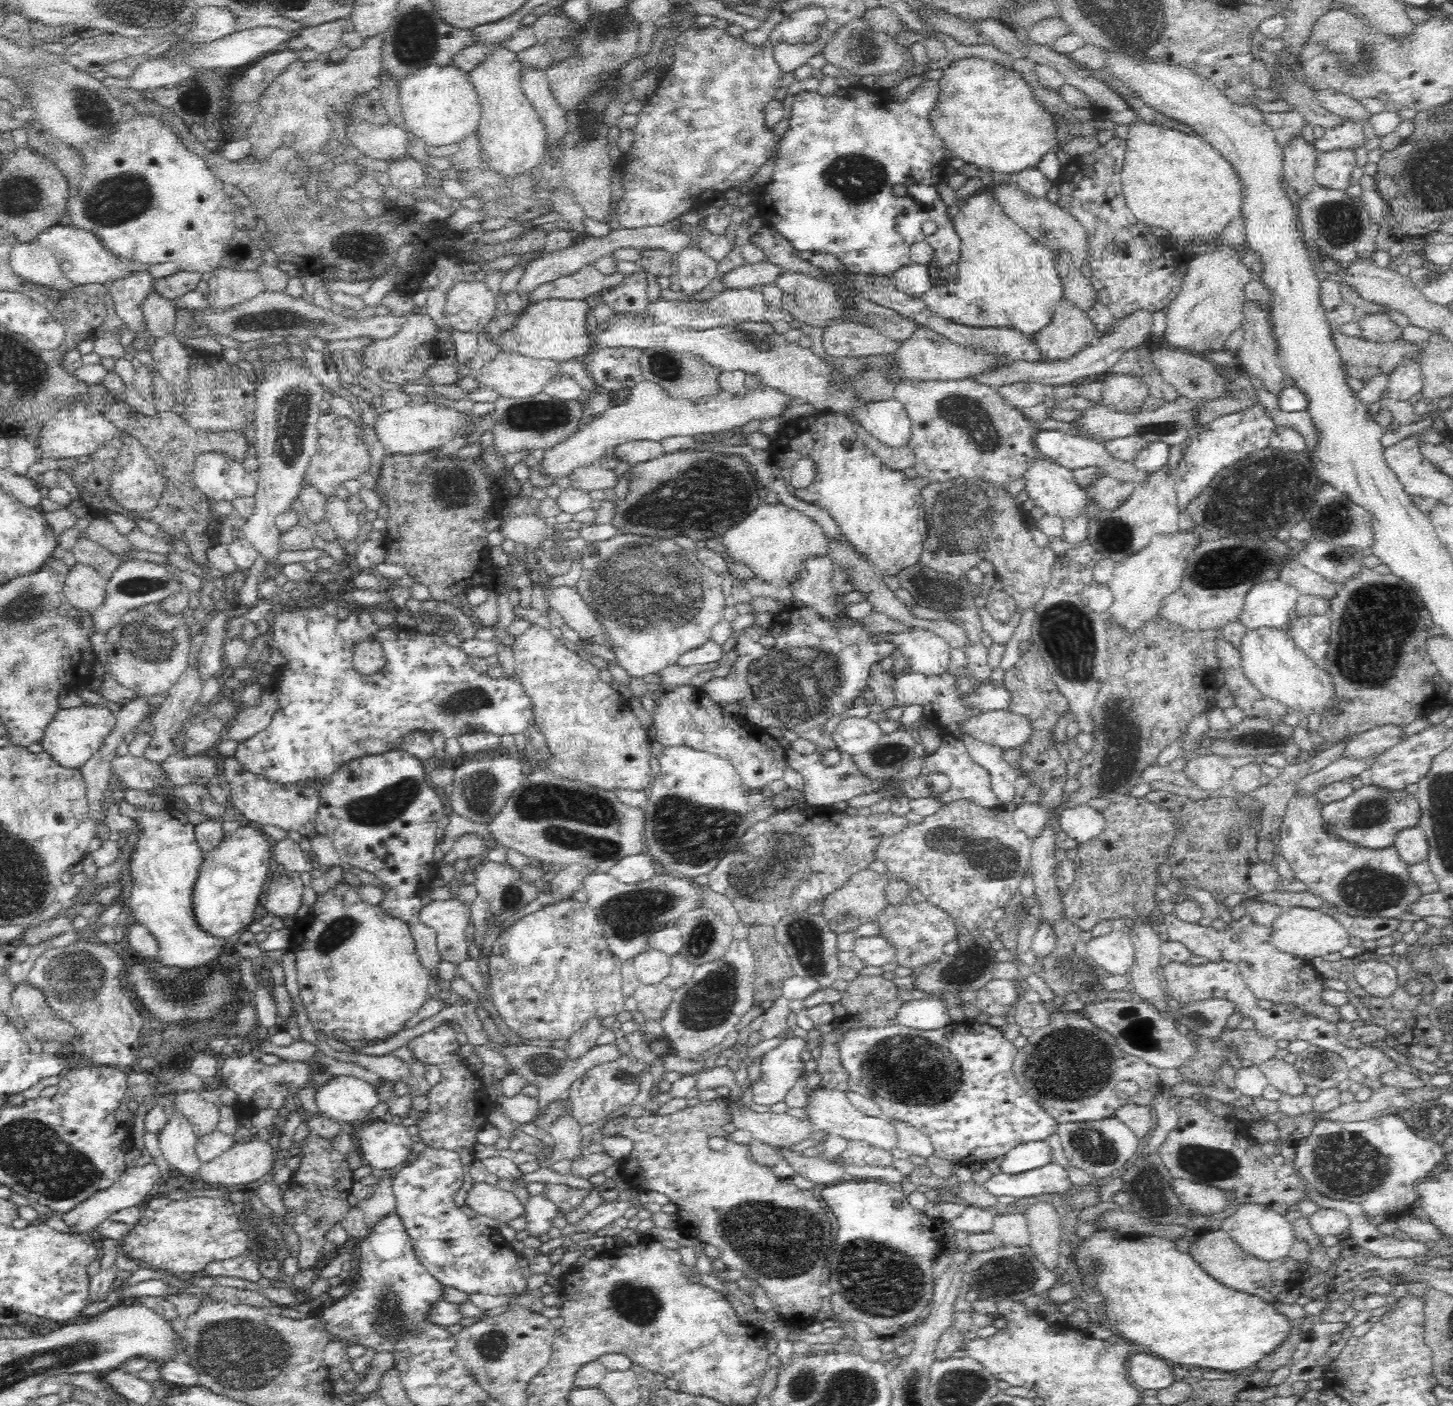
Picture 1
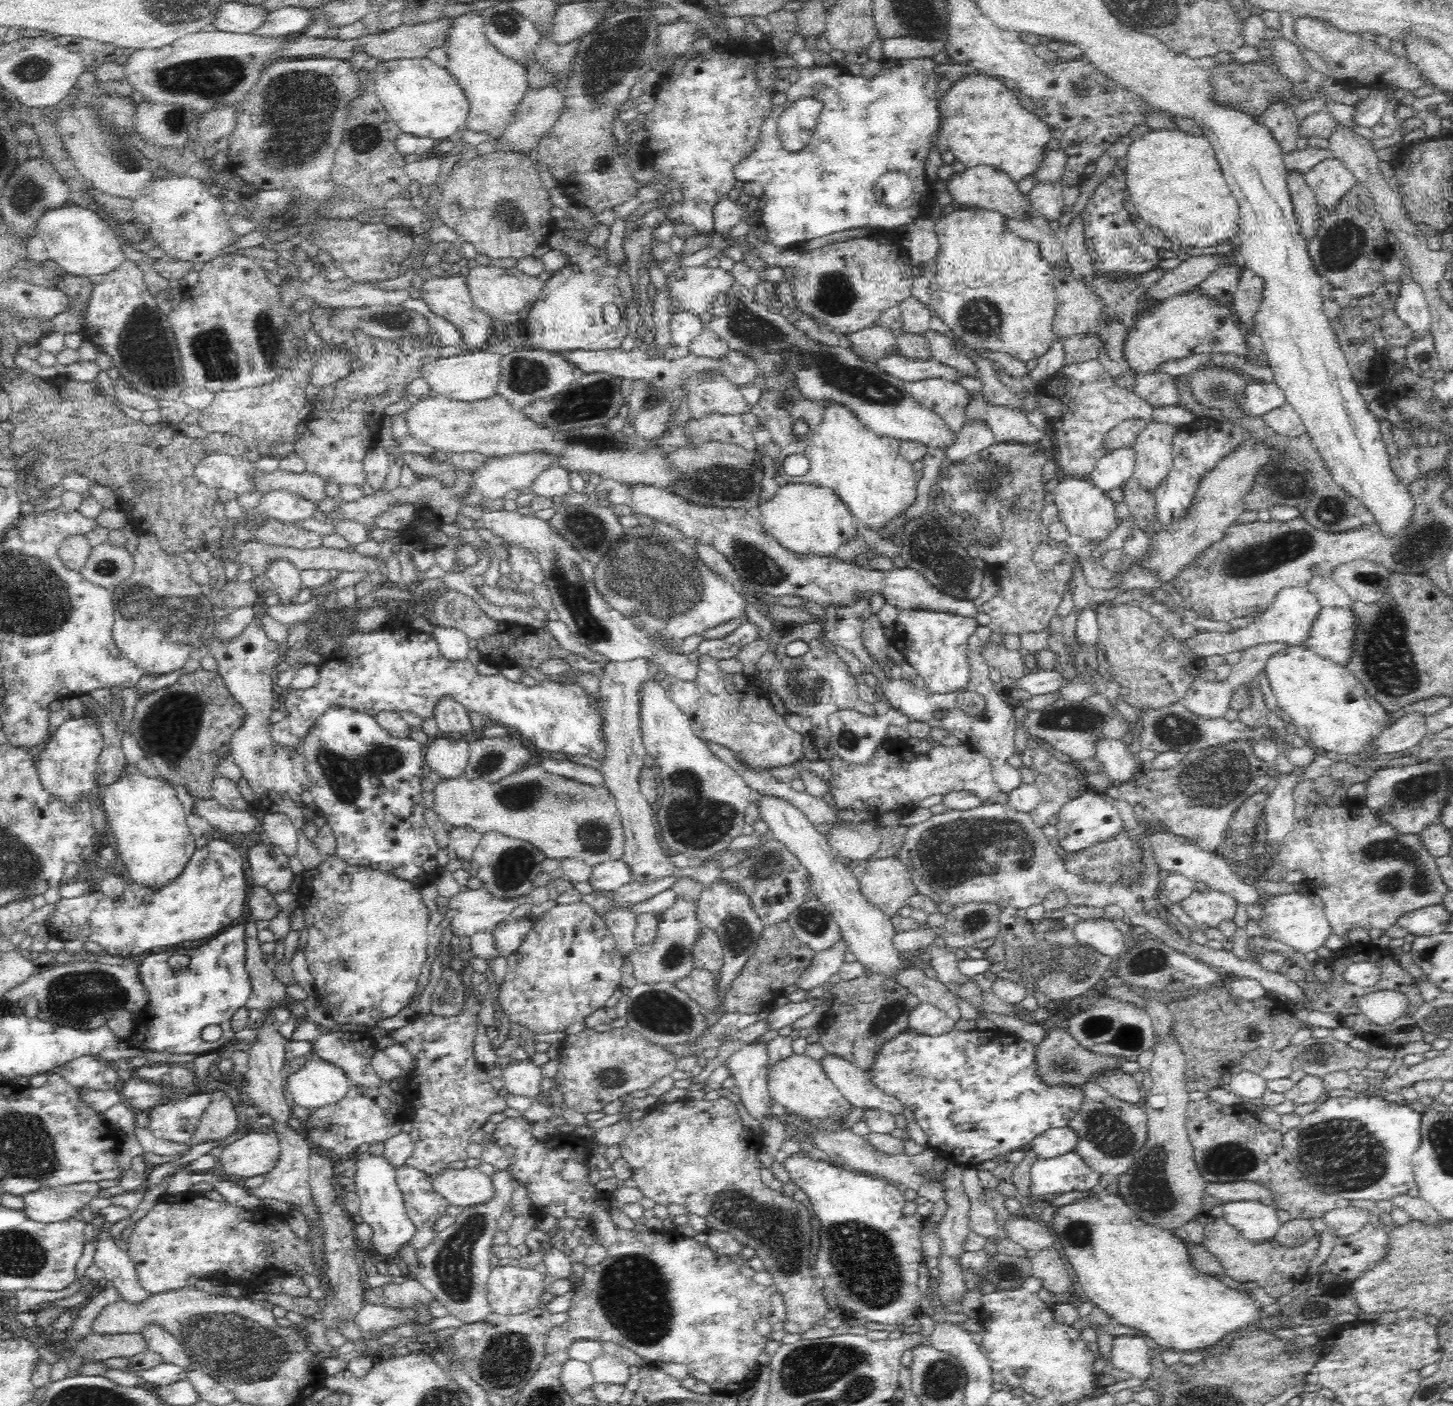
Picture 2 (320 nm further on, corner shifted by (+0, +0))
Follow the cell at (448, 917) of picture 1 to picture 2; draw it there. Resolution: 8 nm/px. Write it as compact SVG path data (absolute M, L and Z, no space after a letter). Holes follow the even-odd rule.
M483 888L460 891L448 900L447 908L451 913L448 924L456 938L471 938L477 932L492 932L499 922L511 918L510 913L516 907L529 900L530 895L516 900L500 900Z

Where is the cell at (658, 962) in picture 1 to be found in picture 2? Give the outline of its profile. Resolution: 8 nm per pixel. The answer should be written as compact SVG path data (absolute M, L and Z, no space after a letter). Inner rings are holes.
M676 898L674 906L656 914L658 917L658 934L648 944L639 946L630 954L630 962L634 967L634 977L640 984L657 984L658 982L676 983L696 968L690 949L696 940L699 930L704 926L696 920L697 904Z

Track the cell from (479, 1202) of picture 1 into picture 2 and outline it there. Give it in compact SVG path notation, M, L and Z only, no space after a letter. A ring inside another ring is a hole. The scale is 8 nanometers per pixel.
M479 1168L447 1169L431 1180L449 1204L462 1208L488 1204L496 1196L494 1181Z

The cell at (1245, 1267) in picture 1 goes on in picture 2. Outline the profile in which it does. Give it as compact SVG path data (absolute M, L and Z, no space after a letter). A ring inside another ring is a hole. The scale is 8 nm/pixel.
M1223 1216L1210 1217L1204 1229L1201 1243L1218 1260L1224 1269L1225 1276L1230 1276L1241 1283L1256 1282L1258 1286L1263 1287L1264 1291L1269 1291L1275 1297L1287 1295L1296 1282L1308 1278L1306 1270L1320 1246L1318 1234L1312 1236L1304 1244L1292 1248L1280 1244L1275 1238L1256 1244L1246 1240L1225 1221Z

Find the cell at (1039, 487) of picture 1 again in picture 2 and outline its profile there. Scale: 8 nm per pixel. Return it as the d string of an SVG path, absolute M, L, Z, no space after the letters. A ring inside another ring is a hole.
M1061 475L1054 488L1054 505L1058 509L1058 519L1066 525L1070 535L1082 537L1087 541L1103 541L1116 530L1117 517L1115 502L1098 489L1087 477L1066 477Z

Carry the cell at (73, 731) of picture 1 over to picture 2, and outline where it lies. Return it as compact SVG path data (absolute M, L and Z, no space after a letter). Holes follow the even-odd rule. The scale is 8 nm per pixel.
M82 714L78 718L71 717L56 727L37 760L38 773L46 791L66 803L84 800L85 796L93 799L97 795L97 760L104 746L100 724L100 718Z

